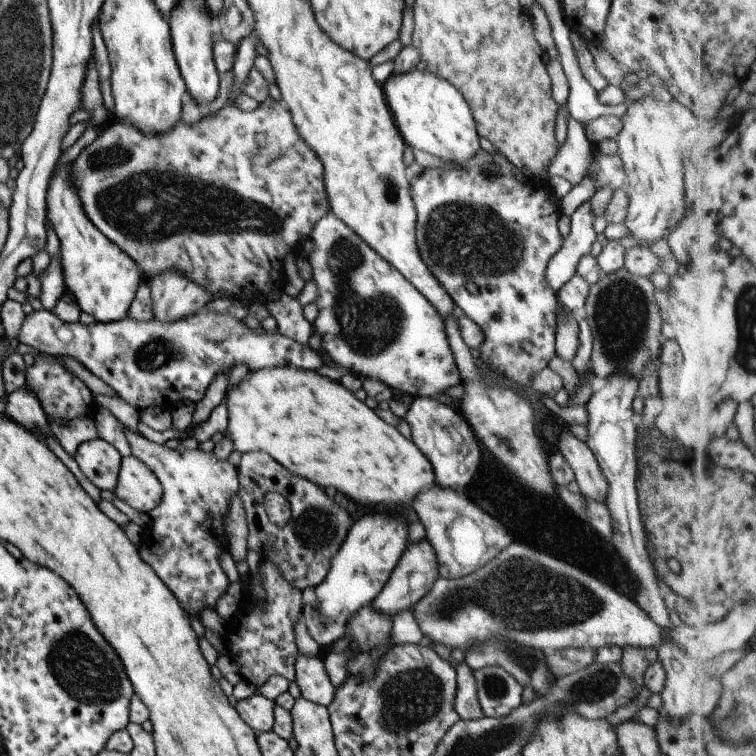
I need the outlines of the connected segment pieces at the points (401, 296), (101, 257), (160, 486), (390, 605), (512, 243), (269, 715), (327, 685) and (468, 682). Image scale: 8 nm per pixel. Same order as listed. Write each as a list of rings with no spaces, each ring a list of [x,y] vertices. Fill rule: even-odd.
[[[331,212],[316,222],[308,239],[314,244],[314,250],[305,258],[312,267],[312,279],[317,287],[313,303],[320,309],[312,323],[312,330],[321,339],[320,353],[331,365],[348,369],[360,378],[380,380],[390,389],[406,392],[414,398],[435,398],[449,386],[460,384],[460,374],[445,333],[444,320],[400,272],[388,265]]]
[[[69,166],[54,170],[56,174],[47,189],[47,218],[60,240],[65,287],[82,312],[91,314],[96,322],[120,321],[129,317],[130,306],[145,279],[136,262],[87,218],[75,187],[71,186]]]
[[[133,455],[123,458],[117,486],[113,491],[117,498],[142,513],[149,513],[163,498],[164,483],[154,472]]]
[[[425,539],[412,543],[401,555],[397,566],[391,573],[390,579],[371,603],[371,608],[376,613],[393,618],[400,612],[412,609],[418,603],[418,600],[421,600],[432,589],[434,582],[439,577],[437,561],[432,546]]]
[[[480,150],[477,154],[463,163],[464,167],[457,170],[426,169],[423,174],[409,176],[410,196],[414,202],[417,219],[416,239],[417,246],[428,269],[436,276],[436,279],[443,284],[444,289],[452,298],[455,304],[458,304],[458,311],[470,318],[484,334],[484,343],[481,345],[480,352],[482,364],[491,370],[498,370],[500,374],[505,374],[512,378],[518,384],[530,386],[530,380],[537,373],[547,367],[550,358],[556,355],[555,335],[557,328],[557,310],[560,305],[556,292],[547,284],[545,271],[549,261],[554,254],[562,247],[564,236],[560,235],[557,226],[561,214],[560,200],[554,195],[549,186],[543,182],[540,183],[535,178],[527,182],[518,181],[512,174],[514,166],[500,152],[490,154],[486,150]]]
[[[256,692],[246,700],[238,701],[235,710],[242,721],[256,734],[268,733],[275,726],[275,702]]]
[[[300,655],[295,661],[295,680],[302,697],[312,703],[328,707],[335,687],[328,677],[322,655]]]
[[[465,664],[455,668],[457,673],[457,692],[455,712],[464,721],[478,721],[483,713],[477,698],[477,687],[473,671]]]

